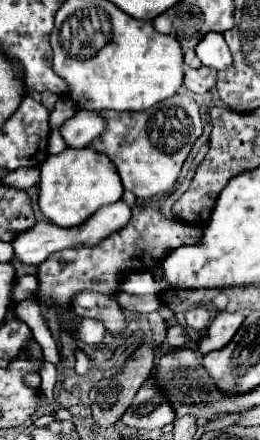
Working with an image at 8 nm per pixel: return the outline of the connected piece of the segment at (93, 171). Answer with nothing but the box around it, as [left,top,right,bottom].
[38,147,124,227]

